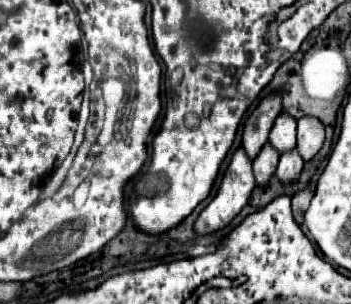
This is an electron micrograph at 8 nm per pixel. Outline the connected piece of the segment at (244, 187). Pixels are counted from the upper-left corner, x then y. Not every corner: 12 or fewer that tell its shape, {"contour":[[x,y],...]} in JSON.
{"contour":[[240,145],[218,193],[196,219],[196,233],[226,227],[256,181]]}

